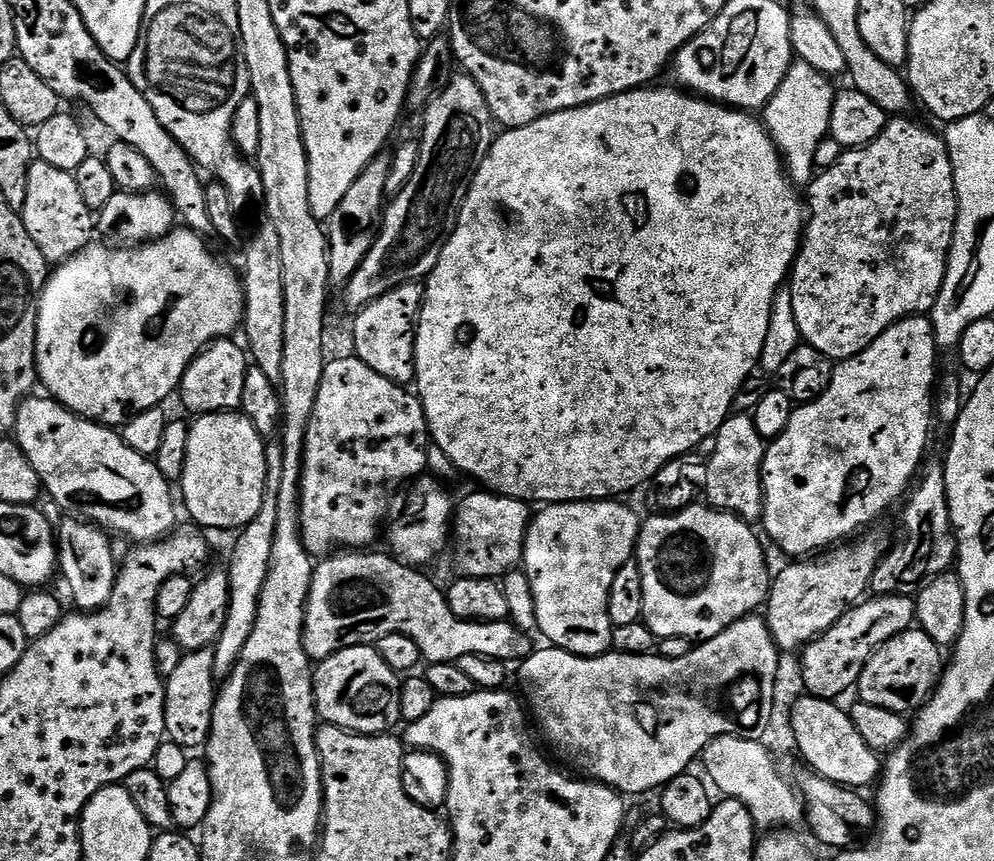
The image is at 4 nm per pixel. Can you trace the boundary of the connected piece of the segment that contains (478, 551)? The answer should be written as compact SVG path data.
M476 490L464 501L457 503L454 508L454 544L457 548L451 549L452 560L456 563L457 577L469 576L483 580L496 580L503 578L508 572L519 569L524 559L524 543L528 533L528 523L532 521L533 509L525 501L513 496L500 496L496 492Z

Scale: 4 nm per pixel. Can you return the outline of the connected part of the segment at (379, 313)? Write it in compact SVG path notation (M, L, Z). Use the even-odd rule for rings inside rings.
M413 282L398 286L359 309L352 324L356 359L366 362L370 370L378 370L382 378L390 378L390 382L411 385L416 379L416 326L423 302L424 284Z

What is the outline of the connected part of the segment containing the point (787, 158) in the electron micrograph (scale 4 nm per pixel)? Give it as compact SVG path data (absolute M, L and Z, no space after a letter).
M796 60L789 68L786 78L782 78L774 98L770 98L762 110L762 123L780 152L784 171L793 185L807 186L814 179L817 171L814 150L818 150L821 142L830 136L830 114L834 110L837 93L832 84L833 81L814 70L814 66L806 66L806 62Z

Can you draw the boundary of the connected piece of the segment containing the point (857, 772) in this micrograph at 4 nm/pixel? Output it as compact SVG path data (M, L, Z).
M807 694L801 696L792 708L792 736L801 758L812 767L809 769L843 788L871 789L882 775L882 760L877 752L866 746L851 715L845 709L843 712L839 703Z

